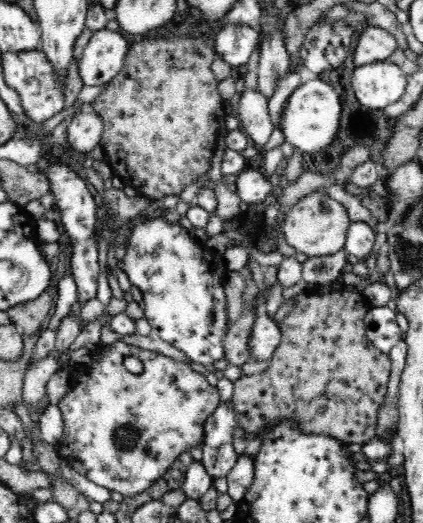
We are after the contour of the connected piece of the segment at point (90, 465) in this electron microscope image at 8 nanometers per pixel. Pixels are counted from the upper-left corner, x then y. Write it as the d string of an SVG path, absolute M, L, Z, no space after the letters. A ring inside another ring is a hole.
M124 341L102 345L92 354L91 362L72 365L69 375L69 390L56 405L63 419L63 434L53 447L61 459L87 480L123 496L144 492L188 446L202 443L205 419L220 404L217 387L209 384L203 374L189 369L187 363ZM126 356L137 356L143 362L141 374L135 375L125 369L123 359Z

